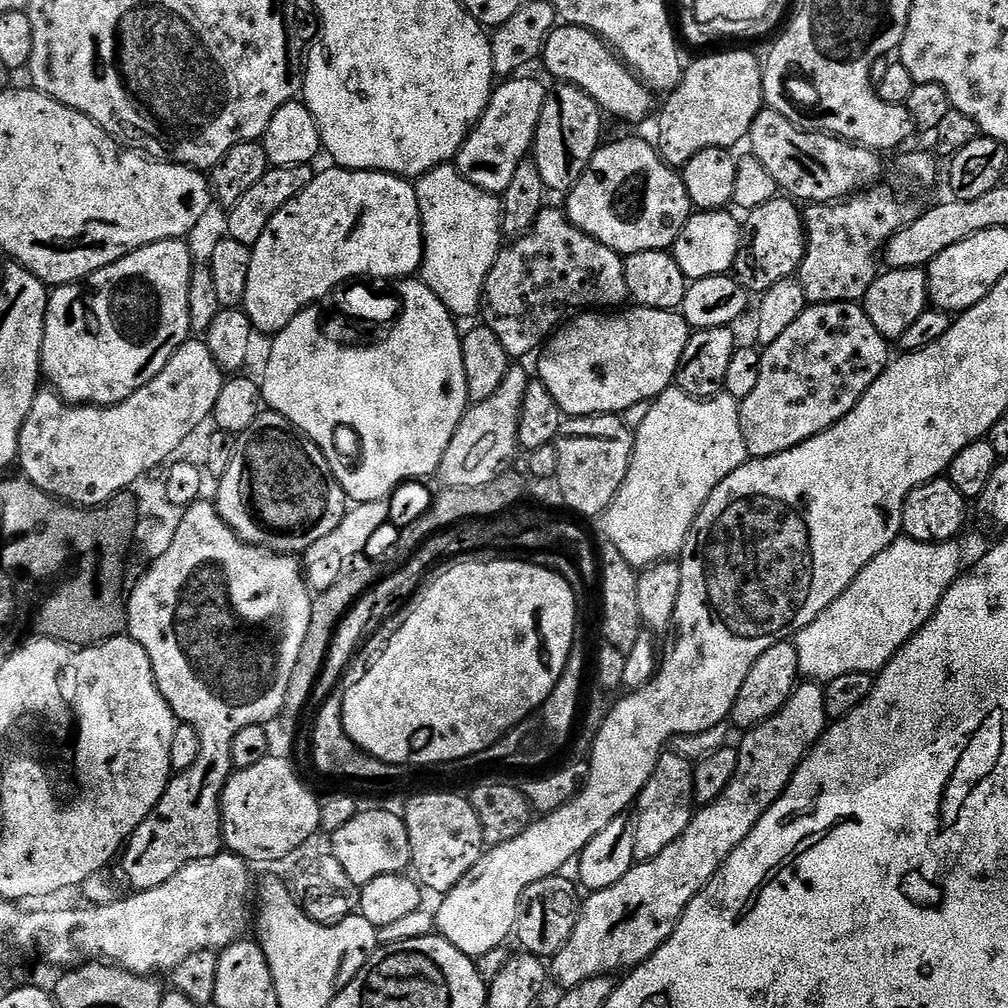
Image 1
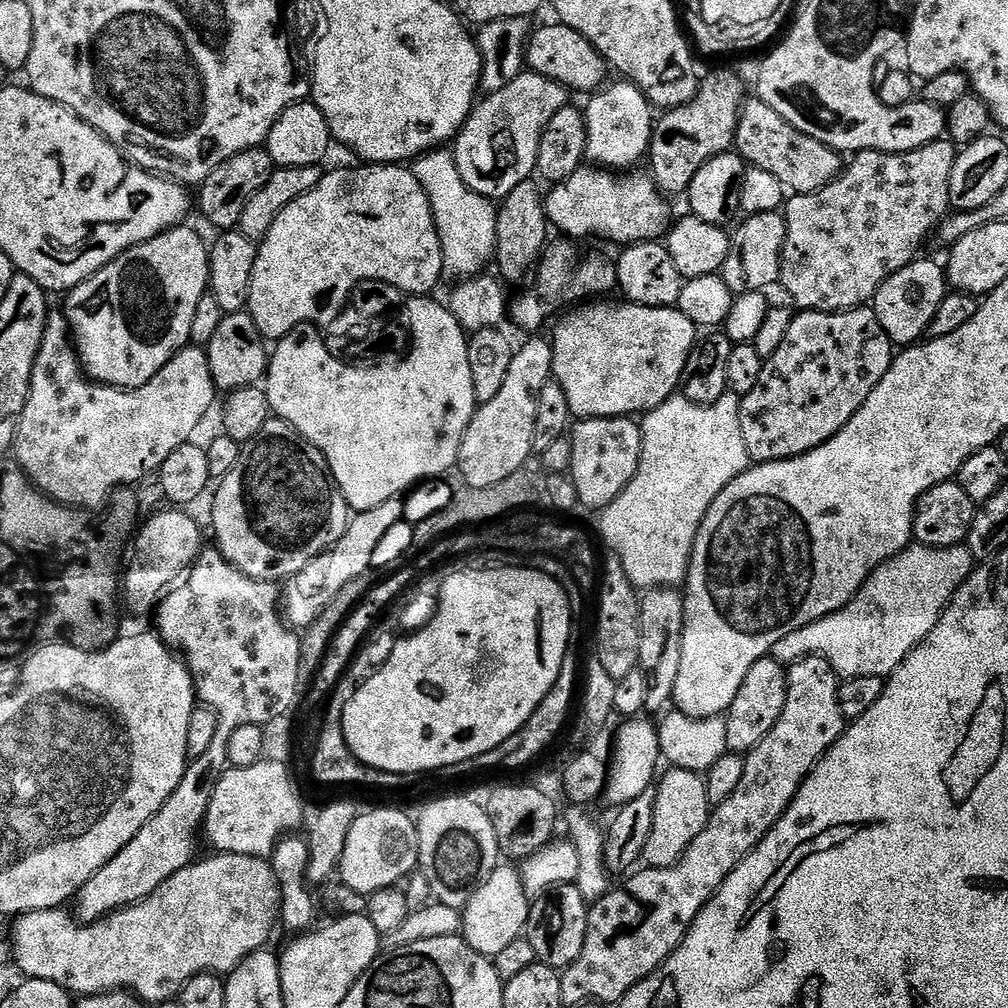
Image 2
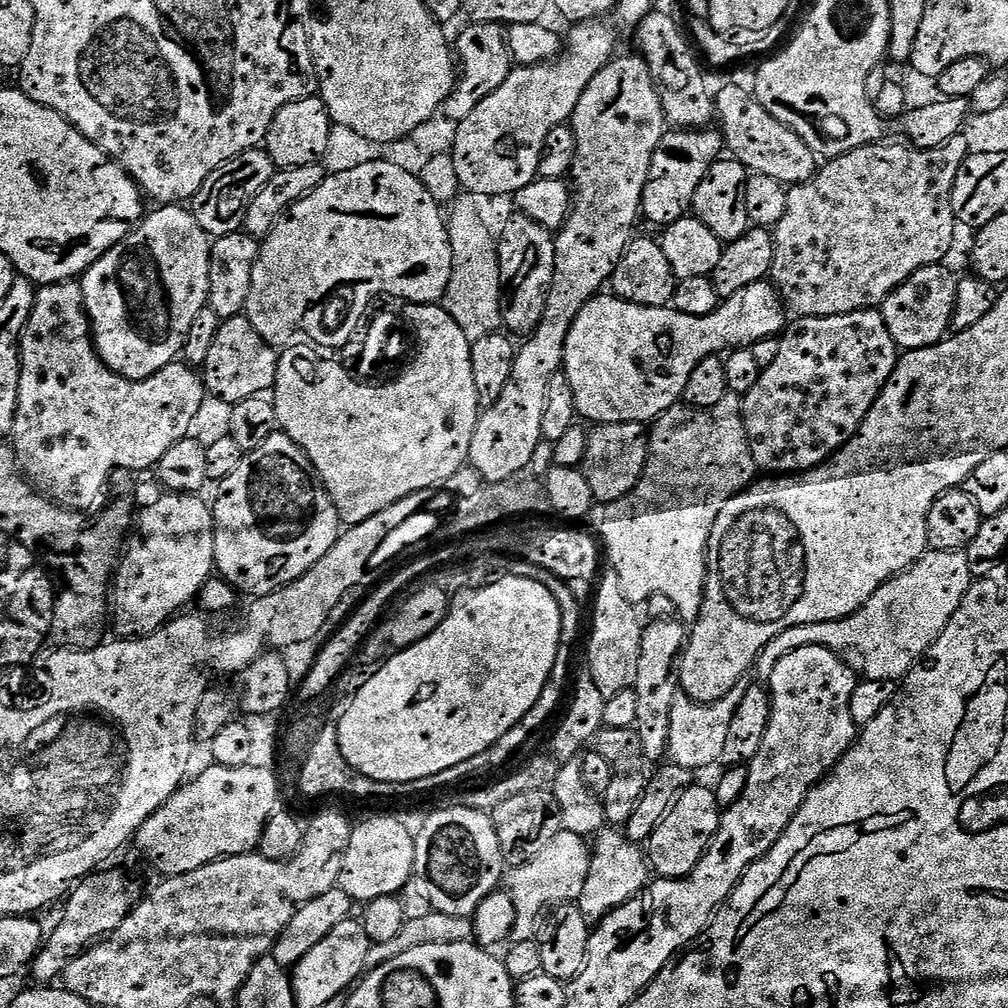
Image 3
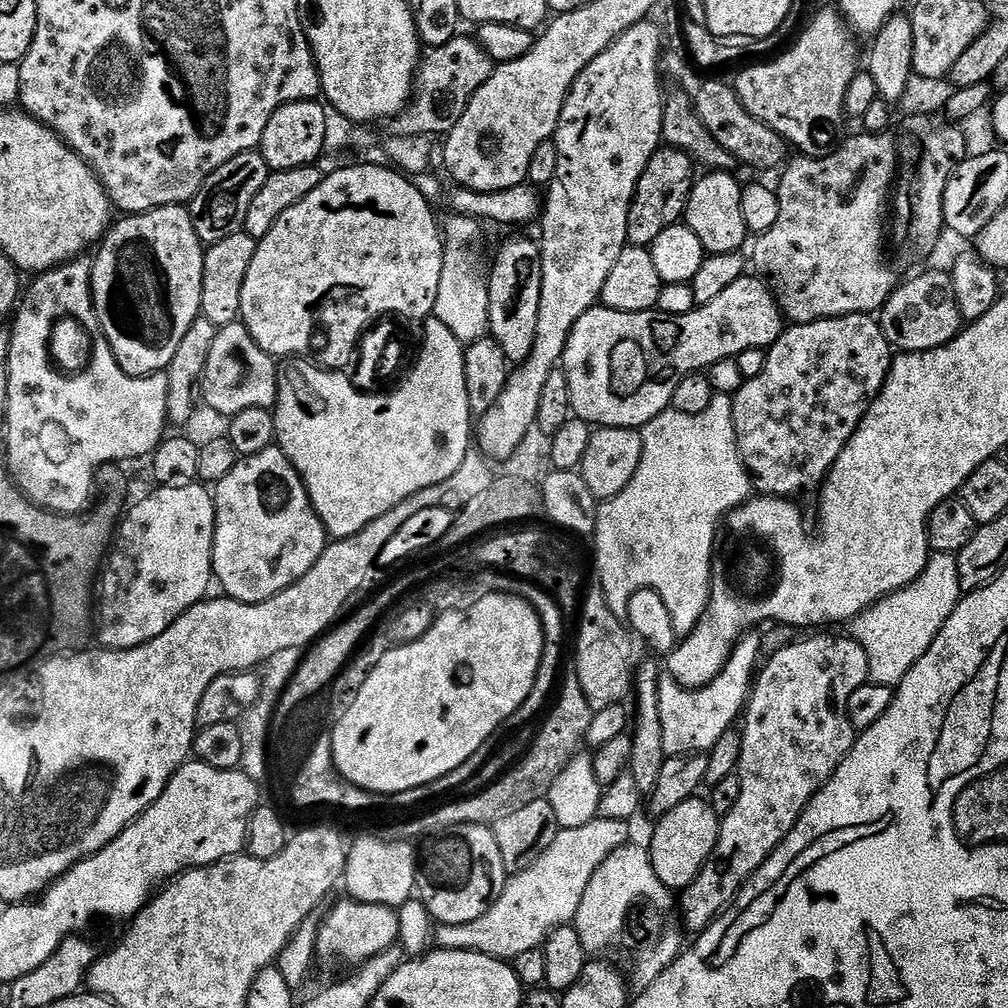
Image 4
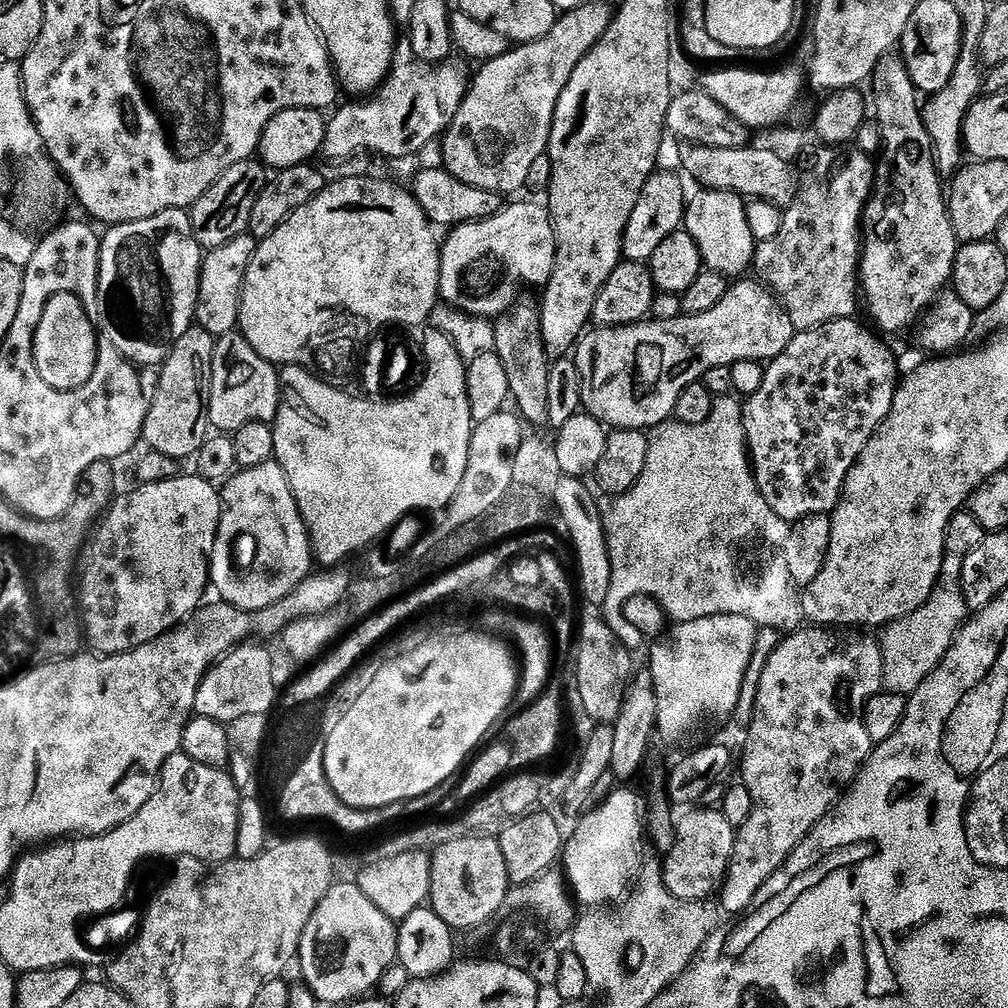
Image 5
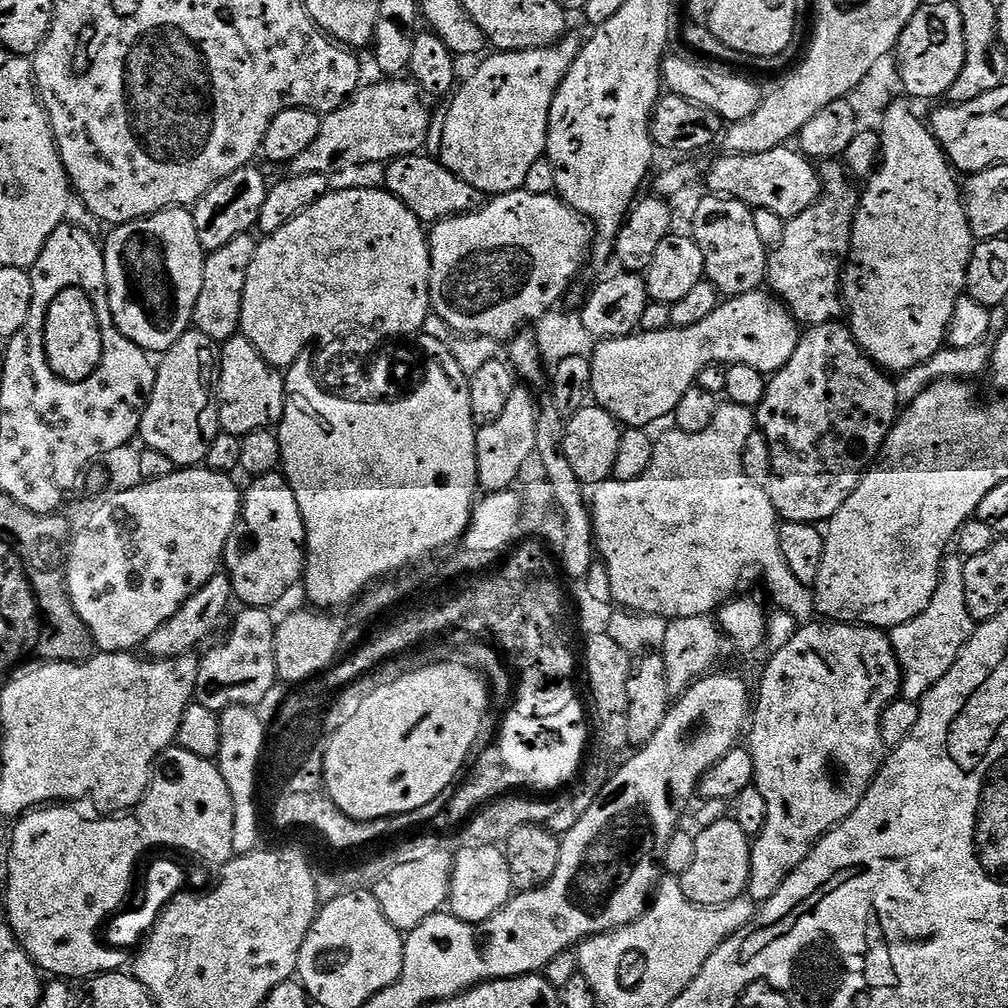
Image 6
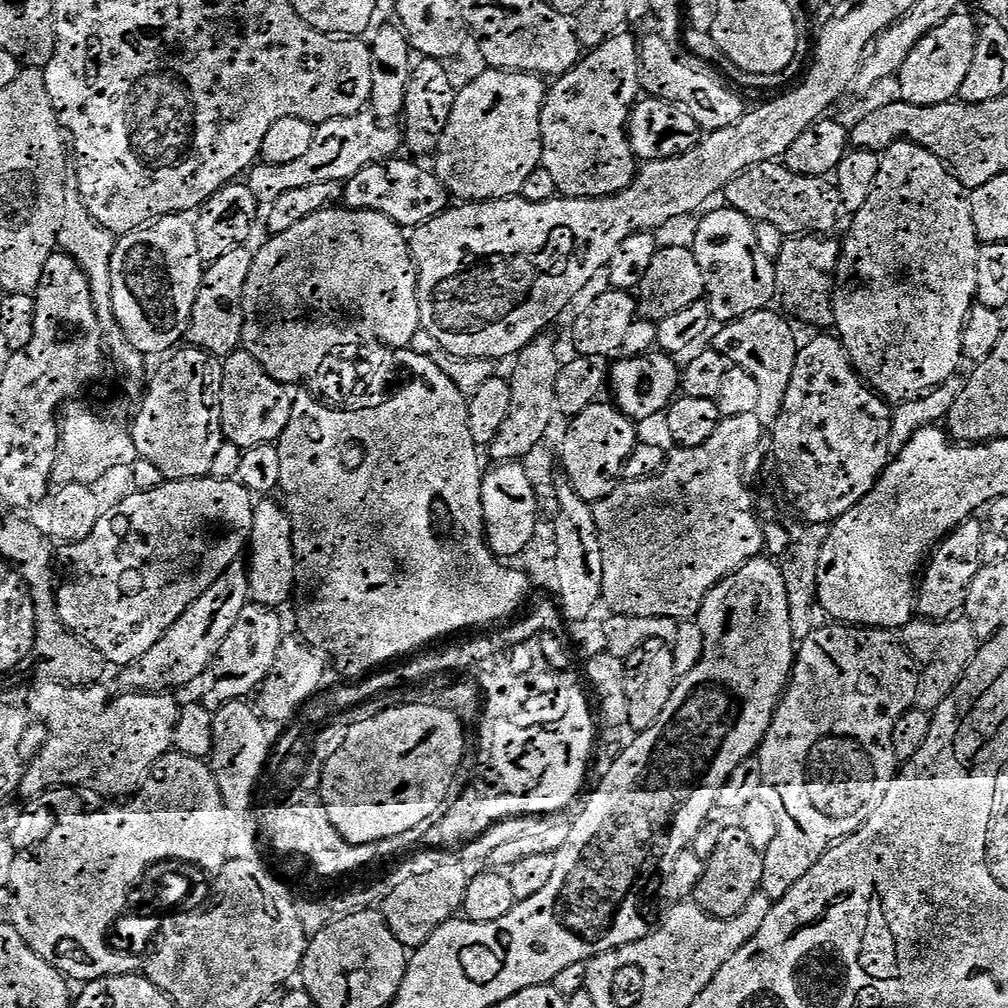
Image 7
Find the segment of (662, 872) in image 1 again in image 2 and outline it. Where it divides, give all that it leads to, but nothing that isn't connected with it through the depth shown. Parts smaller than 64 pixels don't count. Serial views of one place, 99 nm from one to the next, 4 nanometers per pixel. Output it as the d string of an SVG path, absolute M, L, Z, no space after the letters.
M805 656L802 660L797 660L795 664L787 669L788 675L788 693L786 694L785 709L782 710L781 717L769 733L757 745L753 746L752 751L744 756L744 769L742 770L742 782L738 782L738 790L734 790L734 794L730 794L730 798L726 798L726 802L715 805L711 809L708 825L702 830L702 834L698 834L698 838L694 838L694 842L690 842L690 846L686 850L686 854L682 854L682 858L672 868L649 868L647 866L641 867L639 870L633 871L627 877L624 888L613 887L600 900L596 901L588 909L588 929L586 930L586 942L582 946L582 954L578 954L578 958L570 967L563 969L560 972L560 981L562 982L562 998L564 1004L584 1004L587 1000L601 1000L604 1004L612 1004L612 1006L619 1005L620 999L629 991L635 984L642 982L646 977L652 975L657 968L663 964L668 955L675 950L677 946L684 941L684 936L688 933L688 928L694 922L694 918L698 918L701 910L708 905L708 899L722 886L722 882L726 882L729 874L737 868L737 866L752 853L753 848L762 842L762 838L767 832L772 829L774 825L780 821L782 814L790 806L790 802L798 794L798 790L804 784L805 778L812 773L812 769L816 767L816 763L822 759L827 752L834 746L834 742L844 733L846 721L840 707L838 706L838 690L840 684L835 672L832 671L831 666L826 663L820 656Z

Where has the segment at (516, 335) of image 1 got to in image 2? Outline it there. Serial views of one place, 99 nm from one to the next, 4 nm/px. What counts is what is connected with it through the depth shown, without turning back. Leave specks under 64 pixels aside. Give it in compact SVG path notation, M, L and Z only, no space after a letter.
M560 238L557 244L549 243L534 269L532 289L522 293L512 306L510 304L512 320L522 331L536 332L555 312L563 313L569 306L576 306L593 298L607 297L604 295L611 288L617 287L616 266L611 259L603 260L600 256L588 256L585 260L580 260L580 252L572 244L575 243L568 238Z

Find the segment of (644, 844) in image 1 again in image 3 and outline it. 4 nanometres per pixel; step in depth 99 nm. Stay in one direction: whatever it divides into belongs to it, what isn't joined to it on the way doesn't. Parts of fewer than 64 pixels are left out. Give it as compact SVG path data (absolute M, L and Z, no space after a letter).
M693 786L685 789L676 797L646 842L646 860L651 871L666 880L681 880L683 876L691 874L703 858L708 843L716 837L721 815L715 791L711 787Z

